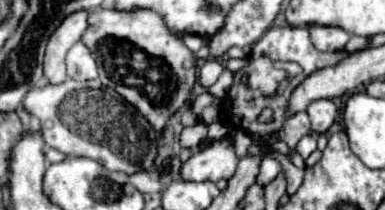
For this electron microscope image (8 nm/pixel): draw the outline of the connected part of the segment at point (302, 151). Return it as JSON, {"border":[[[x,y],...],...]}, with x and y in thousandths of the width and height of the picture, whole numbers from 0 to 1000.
{"border":[[[810,638],[790,648],[790,657],[774,676],[774,695],[769,695],[769,724],[774,724],[784,752],[800,752],[816,714],[821,714],[821,648],[810,648]]]}

